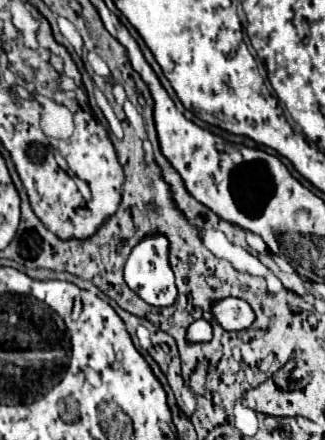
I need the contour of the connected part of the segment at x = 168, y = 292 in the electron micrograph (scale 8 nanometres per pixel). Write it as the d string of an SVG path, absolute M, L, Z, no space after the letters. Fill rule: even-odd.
M149 234L137 242L125 264L125 282L151 306L171 306L175 302L177 288L169 266L169 240L165 234Z

